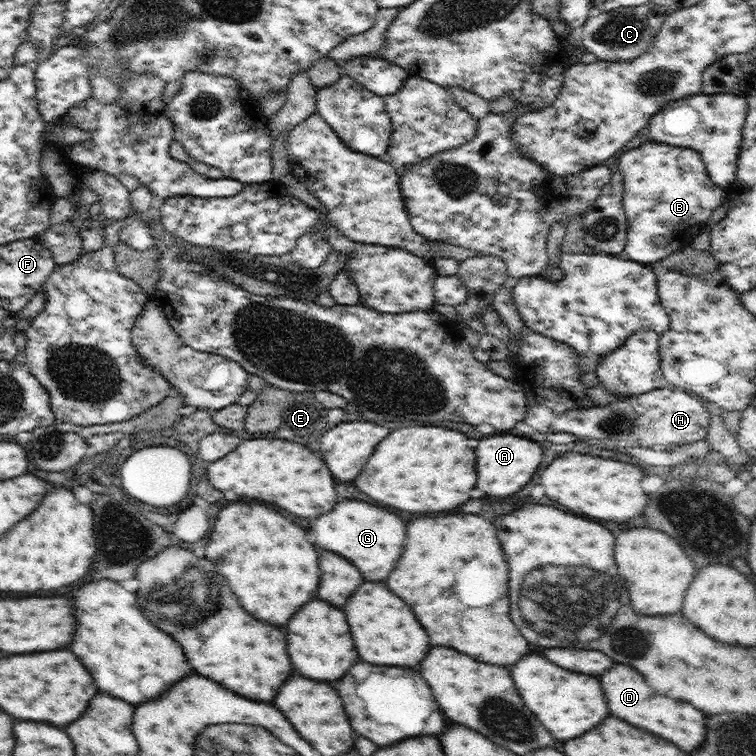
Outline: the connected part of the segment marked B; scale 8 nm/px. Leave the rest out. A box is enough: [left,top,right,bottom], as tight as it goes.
[617,140,726,266]

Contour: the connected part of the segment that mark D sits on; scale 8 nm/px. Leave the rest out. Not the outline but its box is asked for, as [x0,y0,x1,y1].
[600,664,706,752]

